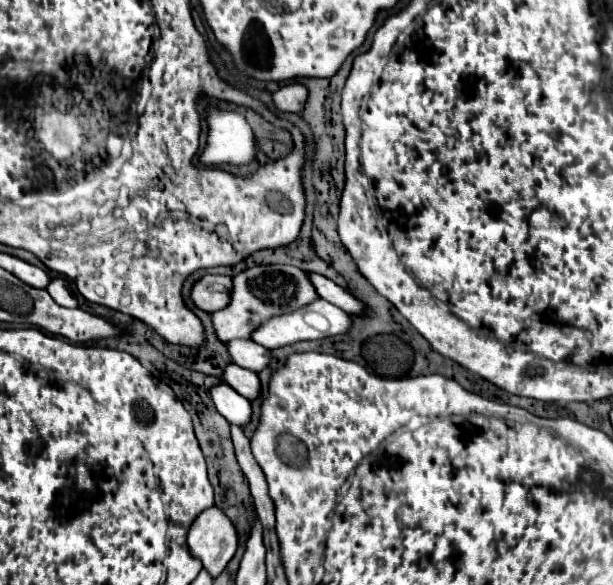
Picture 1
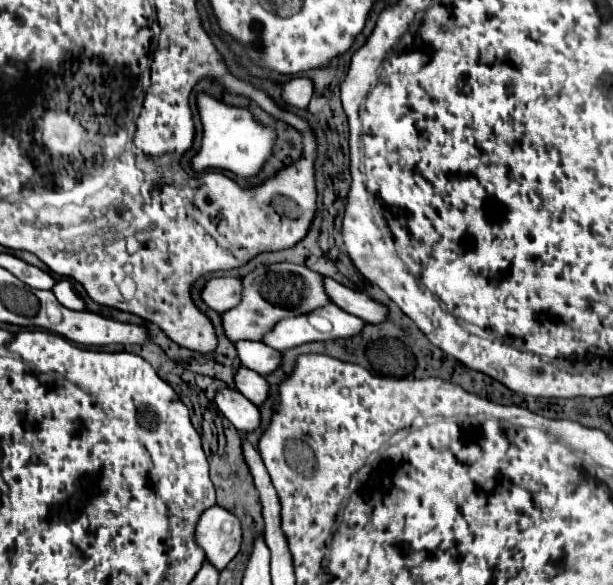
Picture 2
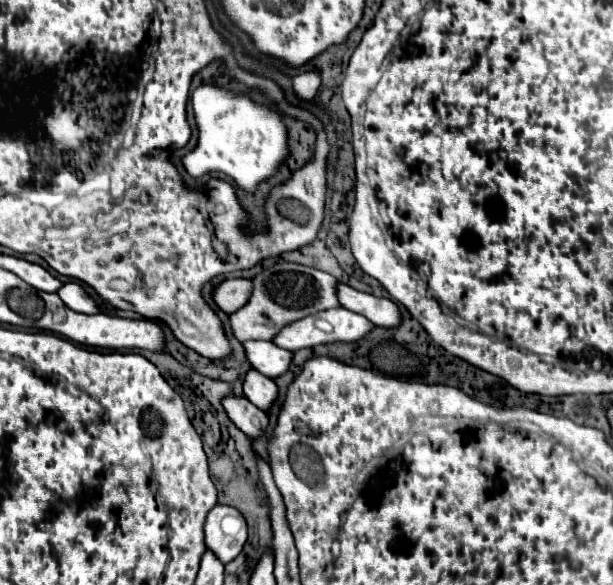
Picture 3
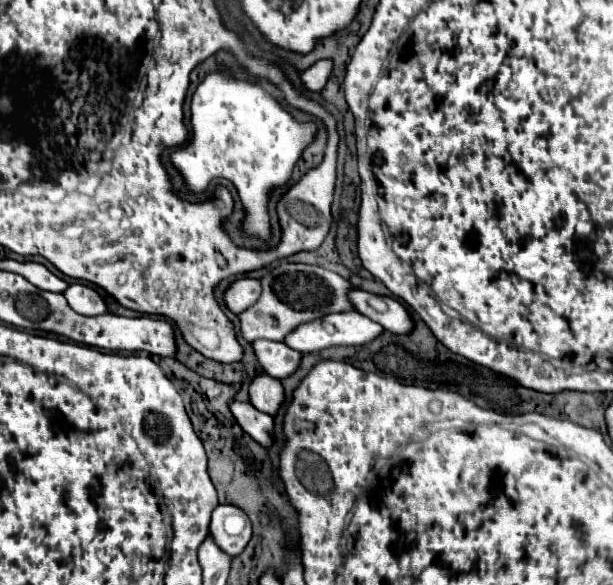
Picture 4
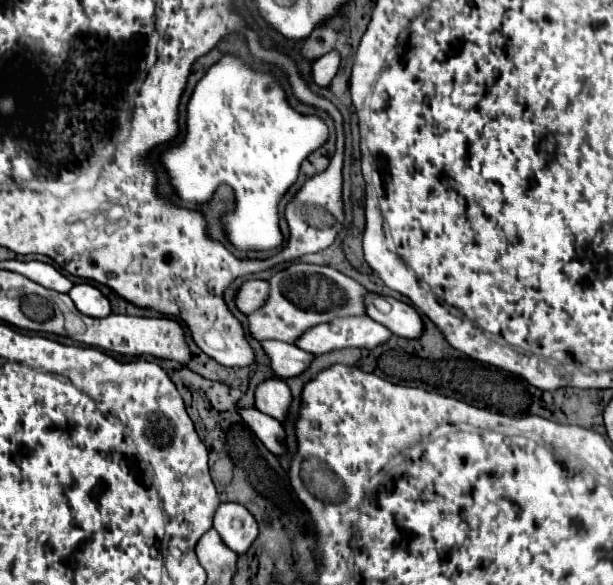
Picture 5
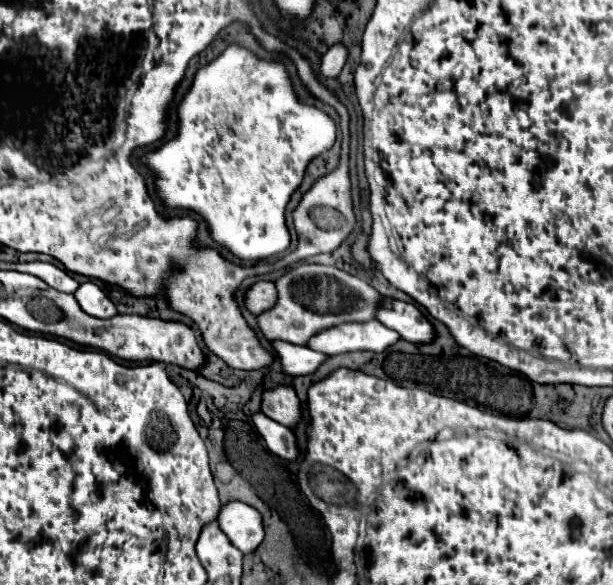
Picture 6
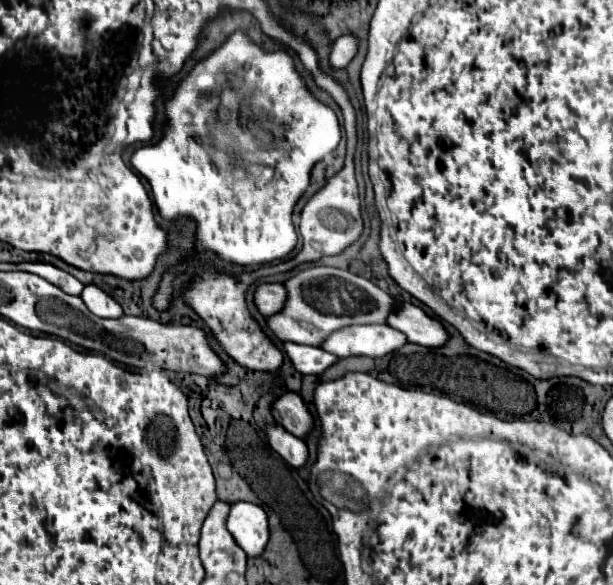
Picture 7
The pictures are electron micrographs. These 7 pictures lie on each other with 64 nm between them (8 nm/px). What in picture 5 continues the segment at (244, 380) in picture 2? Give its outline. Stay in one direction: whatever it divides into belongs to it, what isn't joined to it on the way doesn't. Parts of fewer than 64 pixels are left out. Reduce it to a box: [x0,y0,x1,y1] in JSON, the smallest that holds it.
[254,378,292,422]

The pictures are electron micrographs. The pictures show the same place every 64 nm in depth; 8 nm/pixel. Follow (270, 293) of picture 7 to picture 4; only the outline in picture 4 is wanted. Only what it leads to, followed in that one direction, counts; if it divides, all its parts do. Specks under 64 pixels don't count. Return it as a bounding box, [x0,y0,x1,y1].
[224,278,260,312]

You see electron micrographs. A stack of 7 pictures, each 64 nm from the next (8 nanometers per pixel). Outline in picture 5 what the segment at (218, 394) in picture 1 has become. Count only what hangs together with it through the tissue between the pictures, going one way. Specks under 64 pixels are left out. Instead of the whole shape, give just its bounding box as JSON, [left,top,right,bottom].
[238,408,284,454]

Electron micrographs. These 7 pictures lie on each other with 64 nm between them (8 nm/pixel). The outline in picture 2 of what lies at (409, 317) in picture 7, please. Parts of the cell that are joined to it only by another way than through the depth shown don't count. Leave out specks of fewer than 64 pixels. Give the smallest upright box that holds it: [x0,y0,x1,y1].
[324,278,388,324]

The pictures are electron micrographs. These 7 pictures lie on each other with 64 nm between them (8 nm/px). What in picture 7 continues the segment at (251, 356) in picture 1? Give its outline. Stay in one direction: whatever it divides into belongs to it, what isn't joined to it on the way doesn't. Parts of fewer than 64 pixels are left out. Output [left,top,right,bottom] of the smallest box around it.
[282,342,338,374]

